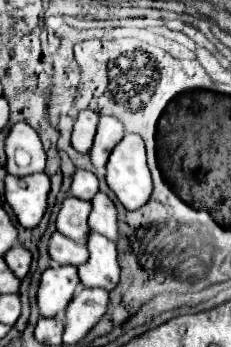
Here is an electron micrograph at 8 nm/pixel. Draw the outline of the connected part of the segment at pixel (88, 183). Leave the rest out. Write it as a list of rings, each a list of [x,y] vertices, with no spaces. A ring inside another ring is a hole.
[[[78,169],[72,181],[72,197],[82,199],[82,201],[90,201],[92,195],[96,195],[98,191],[98,179],[94,173]]]

